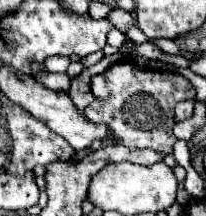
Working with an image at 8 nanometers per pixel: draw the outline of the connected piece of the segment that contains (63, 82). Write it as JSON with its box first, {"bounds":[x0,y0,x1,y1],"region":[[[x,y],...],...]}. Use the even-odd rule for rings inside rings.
{"bounds":[37,73,71,91],"region":[[[45,73],[45,75],[37,75],[37,81],[49,89],[55,91],[67,91],[71,85],[71,77],[67,73]]]}

